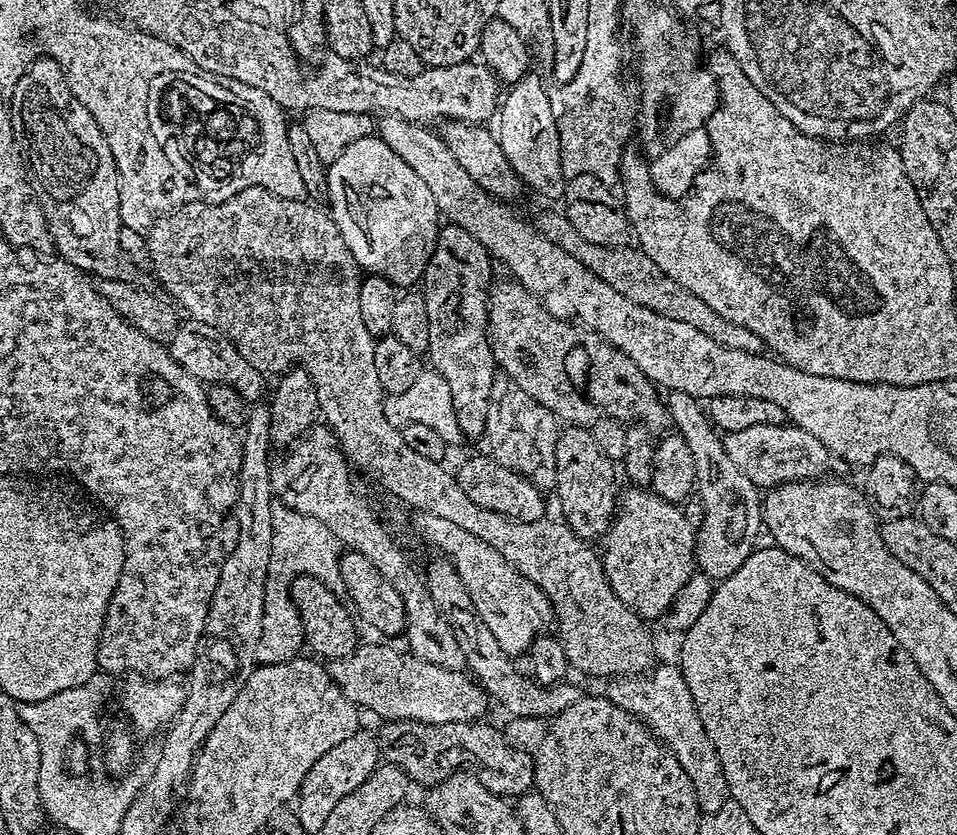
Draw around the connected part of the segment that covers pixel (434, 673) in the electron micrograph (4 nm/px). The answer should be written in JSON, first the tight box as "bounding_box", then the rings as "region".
{"bounding_box":[327,643,490,724],"region":[[[361,643],[352,655],[327,661],[332,681],[357,709],[381,716],[381,721],[413,720],[427,724],[480,722],[485,719],[490,697],[467,671],[422,662],[407,651],[391,648],[391,643]]]}

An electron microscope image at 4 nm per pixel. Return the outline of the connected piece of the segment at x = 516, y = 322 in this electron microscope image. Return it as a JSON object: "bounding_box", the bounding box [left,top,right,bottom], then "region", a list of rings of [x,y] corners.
{"bounding_box":[488,282,670,434],"region":[[[515,282],[507,283],[508,284],[497,283],[495,287],[491,289],[490,307],[488,310],[488,339],[492,341],[492,353],[496,359],[496,367],[503,375],[509,376],[518,386],[522,386],[522,390],[526,390],[526,394],[530,394],[530,398],[534,398],[534,402],[546,406],[546,410],[550,410],[556,415],[557,420],[568,426],[591,426],[593,424],[599,424],[601,420],[643,422],[647,428],[651,428],[653,433],[656,434],[663,433],[665,431],[663,428],[669,427],[670,415],[665,401],[663,399],[660,401],[659,394],[661,395],[661,393],[658,391],[657,385],[653,384],[646,374],[642,374],[642,370],[638,370],[638,366],[632,362],[626,354],[622,354],[622,350],[613,348],[612,343],[609,342],[605,336],[600,336],[596,332],[587,331],[575,323],[554,318],[543,308],[539,300],[537,300],[535,296],[531,296],[521,284]]]}

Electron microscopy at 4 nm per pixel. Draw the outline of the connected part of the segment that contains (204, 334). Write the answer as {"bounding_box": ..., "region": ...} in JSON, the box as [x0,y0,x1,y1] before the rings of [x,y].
{"bounding_box":[170,319,265,402],"region":[[[185,319],[170,341],[170,351],[178,365],[184,367],[194,376],[203,381],[205,385],[225,384],[234,386],[238,394],[249,402],[260,402],[265,399],[264,380],[265,373],[260,372],[242,354],[238,352],[238,346],[222,330],[210,326],[201,320]]]}

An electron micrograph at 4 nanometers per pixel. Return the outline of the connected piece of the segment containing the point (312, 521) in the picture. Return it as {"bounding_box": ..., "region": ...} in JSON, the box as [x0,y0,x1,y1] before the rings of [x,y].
{"bounding_box":[254,502,343,665],"region":[[[279,502],[273,503],[272,550],[264,588],[262,630],[254,654],[257,665],[270,665],[277,660],[292,660],[301,653],[306,641],[300,611],[292,600],[293,580],[300,576],[312,576],[328,587],[339,587],[343,583],[341,555],[340,540],[328,526],[319,522],[318,518],[290,510]]]}

